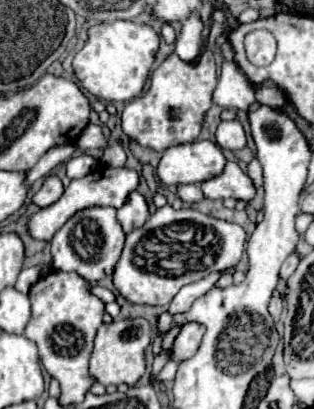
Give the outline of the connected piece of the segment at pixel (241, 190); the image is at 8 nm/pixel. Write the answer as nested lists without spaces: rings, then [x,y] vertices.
[[[228,161],[220,175],[200,183],[200,189],[206,199],[234,197],[238,201],[250,201],[256,195],[252,179],[248,175],[244,175],[242,169],[234,161]]]

